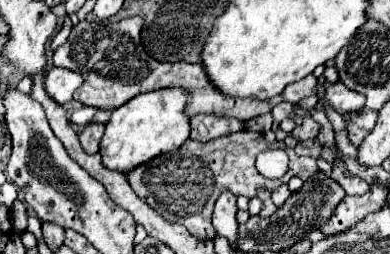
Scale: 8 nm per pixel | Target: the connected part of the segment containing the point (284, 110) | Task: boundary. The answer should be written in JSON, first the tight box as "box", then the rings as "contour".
{"box":[272,102,296,124],"contour":[[[280,102],[278,110],[272,110],[272,114],[274,114],[274,124],[280,124],[284,118],[294,118],[296,116],[290,102]]]}

